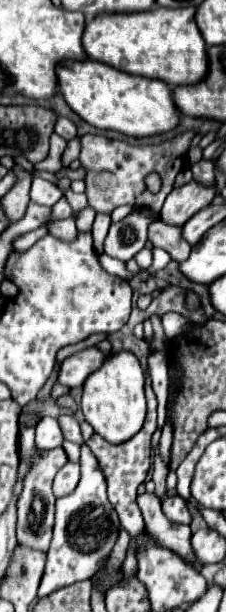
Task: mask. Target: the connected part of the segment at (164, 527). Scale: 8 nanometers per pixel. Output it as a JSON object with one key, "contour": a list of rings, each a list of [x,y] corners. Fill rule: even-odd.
{"contour":[[[142,493],[138,495],[138,507],[144,515],[144,523],[148,533],[152,535],[154,543],[158,545],[166,545],[168,549],[172,549],[174,553],[178,553],[180,557],[184,557],[186,561],[194,563],[194,565],[202,565],[198,561],[198,557],[194,555],[194,549],[190,545],[190,537],[192,531],[188,525],[178,525],[172,523],[160,507],[160,499],[154,493]]]}

